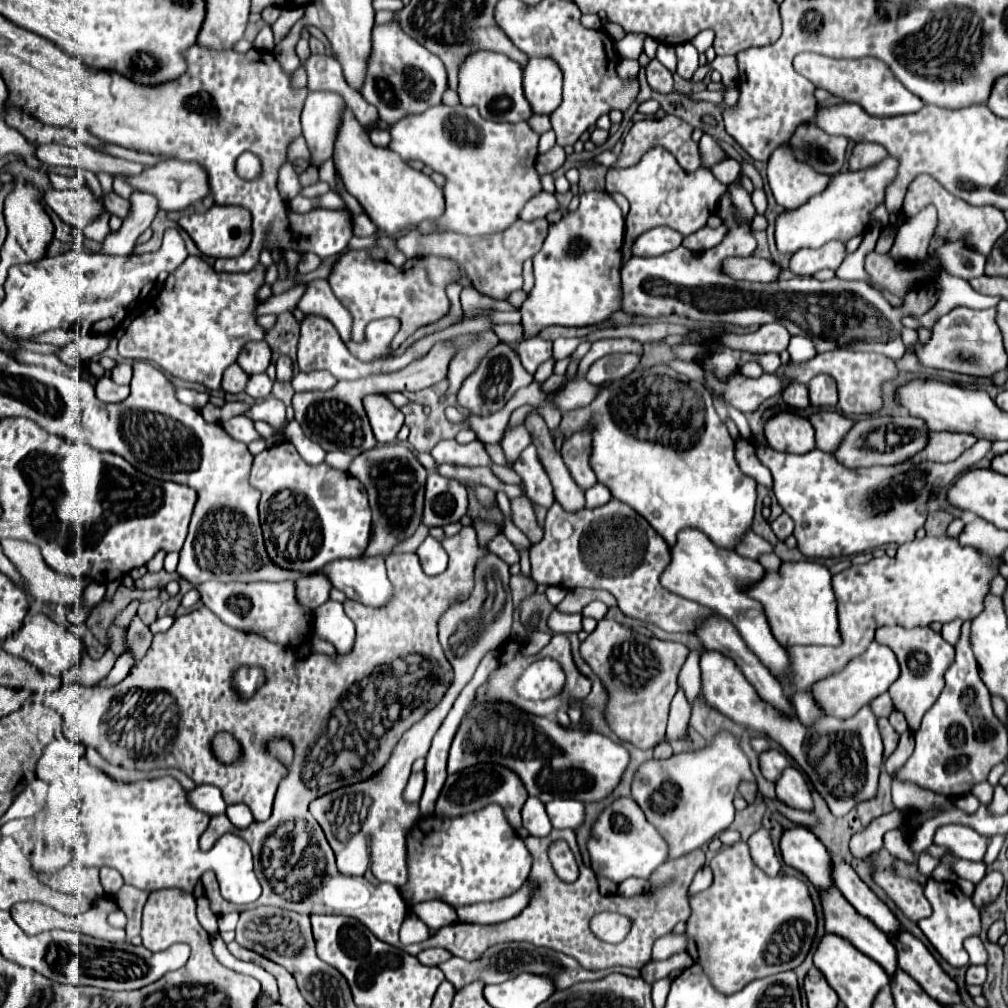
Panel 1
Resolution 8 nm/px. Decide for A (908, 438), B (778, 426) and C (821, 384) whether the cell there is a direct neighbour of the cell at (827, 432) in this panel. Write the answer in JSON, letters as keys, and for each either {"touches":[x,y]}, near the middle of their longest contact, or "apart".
{"A":{"touches":[845,436]},"B":{"touches":[814,430]},"C":{"touches":[827,408]}}

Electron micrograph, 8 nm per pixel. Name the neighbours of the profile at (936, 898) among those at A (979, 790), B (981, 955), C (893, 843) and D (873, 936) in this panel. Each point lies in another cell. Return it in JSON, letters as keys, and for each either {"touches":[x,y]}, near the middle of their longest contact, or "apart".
{"A":"apart","B":{"touches":[965,948]},"C":"apart","D":"apart"}

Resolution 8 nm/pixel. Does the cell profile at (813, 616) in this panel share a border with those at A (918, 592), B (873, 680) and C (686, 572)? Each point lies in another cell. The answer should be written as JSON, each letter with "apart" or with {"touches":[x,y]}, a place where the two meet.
{"A":{"touches":[838,624]},"B":"apart","C":{"touches":[765,612]}}

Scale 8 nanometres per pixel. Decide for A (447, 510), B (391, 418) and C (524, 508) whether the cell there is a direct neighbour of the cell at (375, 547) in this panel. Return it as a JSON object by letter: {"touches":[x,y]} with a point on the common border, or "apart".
{"A":{"touches":[424,497]},"B":{"touches":[387,443]},"C":"apart"}

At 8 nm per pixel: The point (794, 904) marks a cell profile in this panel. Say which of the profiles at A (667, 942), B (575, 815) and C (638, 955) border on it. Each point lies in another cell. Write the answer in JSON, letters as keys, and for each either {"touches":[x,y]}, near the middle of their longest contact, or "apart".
{"A":{"touches":[687,941]},"B":"apart","C":{"touches":[690,909]}}

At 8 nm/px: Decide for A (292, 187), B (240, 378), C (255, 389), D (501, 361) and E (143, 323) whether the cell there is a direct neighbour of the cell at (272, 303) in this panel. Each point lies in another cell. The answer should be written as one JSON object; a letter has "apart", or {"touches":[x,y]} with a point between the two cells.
{"A":"apart","B":"apart","C":"apart","D":"apart","E":{"touches":[254,310]}}

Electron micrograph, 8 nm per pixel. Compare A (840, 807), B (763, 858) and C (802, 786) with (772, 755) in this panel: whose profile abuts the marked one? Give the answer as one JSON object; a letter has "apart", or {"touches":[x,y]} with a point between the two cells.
{"A":{"touches":[785,753]},"B":"apart","C":{"touches":[782,773]}}

